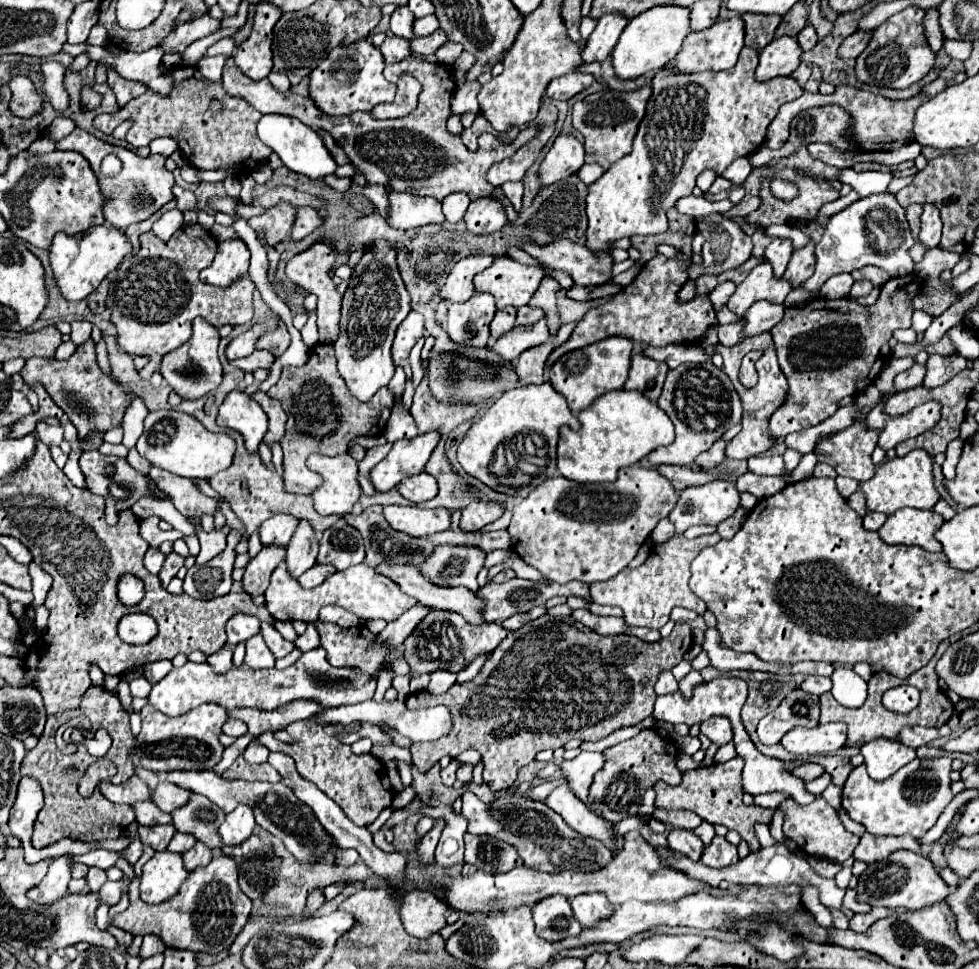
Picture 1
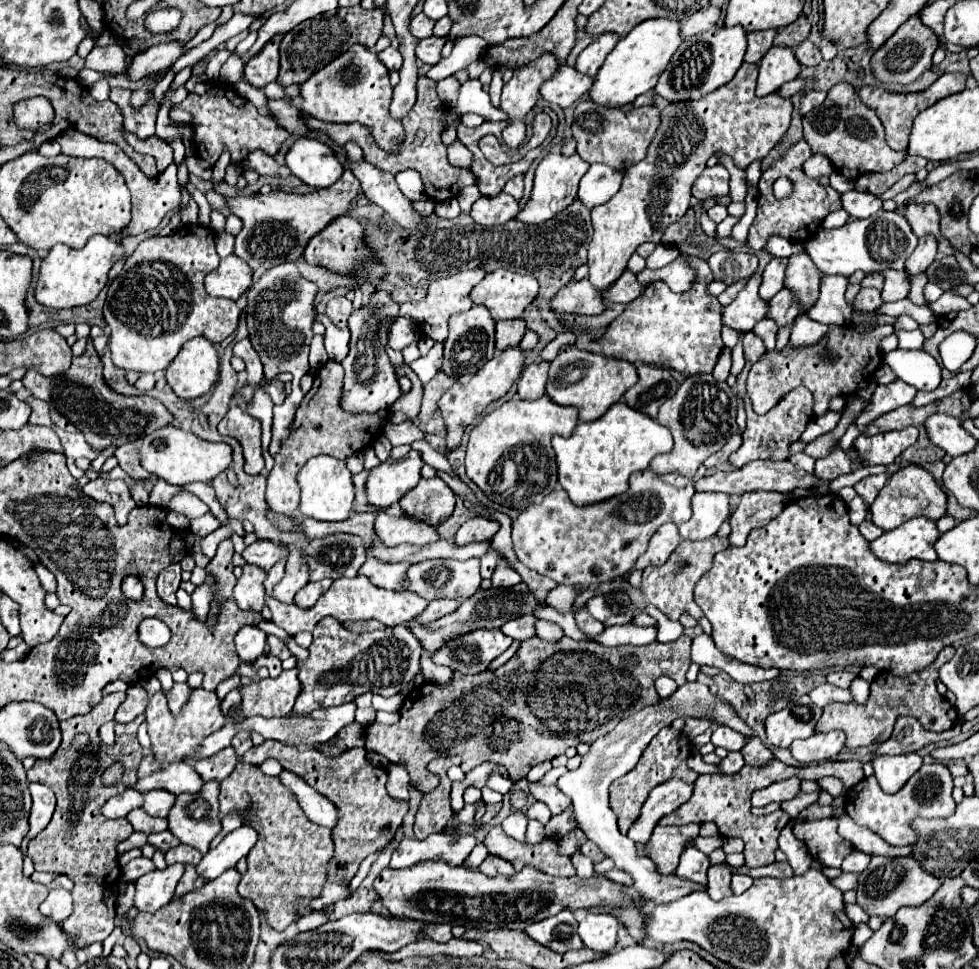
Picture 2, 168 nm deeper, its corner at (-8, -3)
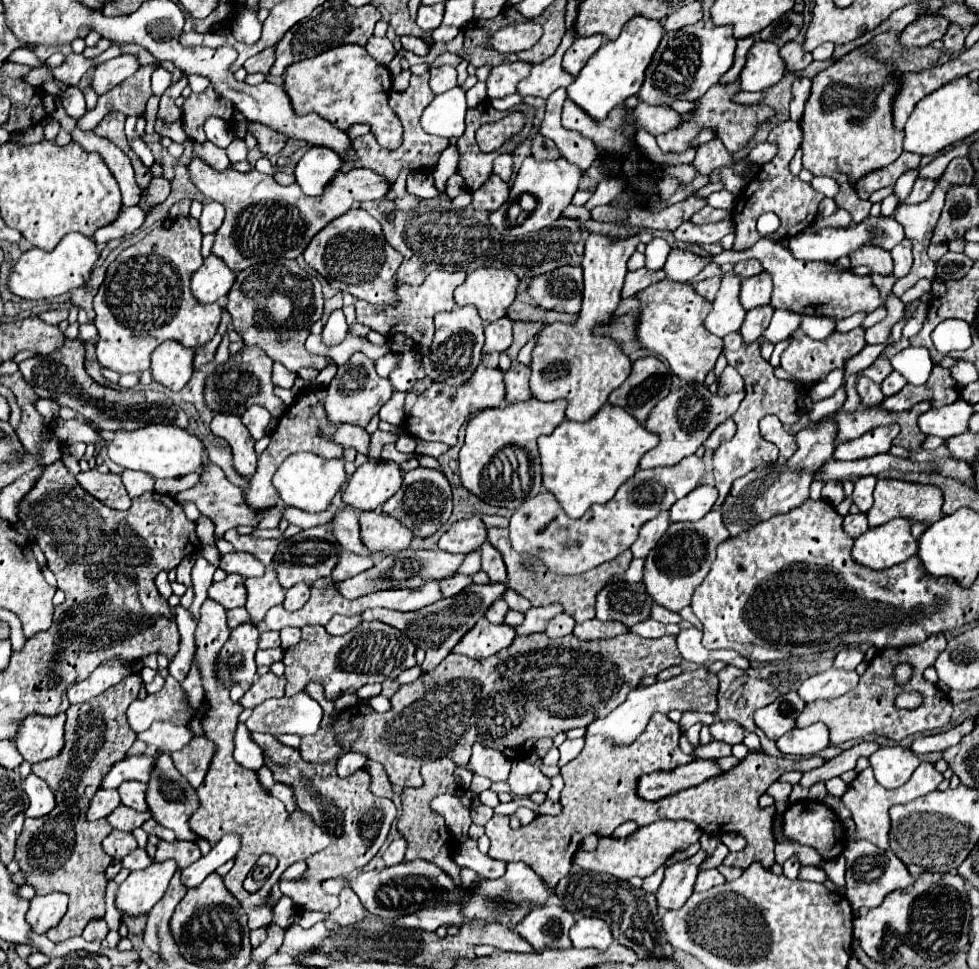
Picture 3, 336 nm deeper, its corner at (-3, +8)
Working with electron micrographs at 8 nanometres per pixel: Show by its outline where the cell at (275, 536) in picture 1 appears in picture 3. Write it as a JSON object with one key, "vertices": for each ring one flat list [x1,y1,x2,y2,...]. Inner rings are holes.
{"vertices":[[239,550,225,554,225,556,221,558,219,568,223,568,223,570,229,572,229,574,231,574,231,572,239,572,239,574,245,576,245,578,263,576,263,572,265,572,265,566,263,566,255,556,251,556,249,552,239,552]]}

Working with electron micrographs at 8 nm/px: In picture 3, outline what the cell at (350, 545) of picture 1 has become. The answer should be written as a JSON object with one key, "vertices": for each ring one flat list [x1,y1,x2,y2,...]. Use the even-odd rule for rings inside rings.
{"vertices":[[315,526,309,530,301,530,299,534,283,540,273,558,271,568,277,570,277,576,279,576,279,582,283,588,291,588,299,582,313,584,317,578,331,576,335,564,339,562,339,552,343,552,343,546,335,540,335,534,331,532,331,528]]}

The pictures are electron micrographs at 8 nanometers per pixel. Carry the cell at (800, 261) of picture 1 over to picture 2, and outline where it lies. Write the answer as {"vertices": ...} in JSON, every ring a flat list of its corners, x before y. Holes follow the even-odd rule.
{"vertices":[[780,291,776,293,770,303,768,303,768,313,766,317,770,317,772,321,776,321,778,327,786,327,790,325,796,317,798,317,798,307,796,303,792,303,792,295,788,295,788,291]]}

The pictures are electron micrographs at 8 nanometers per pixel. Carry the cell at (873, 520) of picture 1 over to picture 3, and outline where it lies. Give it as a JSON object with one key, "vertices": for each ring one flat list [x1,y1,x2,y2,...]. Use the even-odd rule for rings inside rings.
{"vertices":[[857,512,857,514,847,514,847,516,845,516,843,528,845,528,845,532,847,532,851,538,857,538,857,536,861,536,863,532,869,530,869,524,867,524,865,514,863,514,863,512]]}

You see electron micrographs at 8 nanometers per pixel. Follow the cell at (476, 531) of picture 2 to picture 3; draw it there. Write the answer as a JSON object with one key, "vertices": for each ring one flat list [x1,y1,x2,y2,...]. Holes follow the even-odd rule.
{"vertices":[[479,516,467,520,457,520,451,528,439,538,439,548,445,552,469,554,477,550,487,540,487,528]]}

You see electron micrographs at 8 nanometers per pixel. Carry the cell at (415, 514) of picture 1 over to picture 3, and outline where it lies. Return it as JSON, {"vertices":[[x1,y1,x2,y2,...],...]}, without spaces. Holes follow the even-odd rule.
{"vertices":[[379,510,377,512,361,512,359,522,361,522,363,544,371,552,399,552,399,550,405,550,413,540,409,528,403,528,403,524,399,524,399,520,395,520,393,516,383,516,383,512,379,512]]}

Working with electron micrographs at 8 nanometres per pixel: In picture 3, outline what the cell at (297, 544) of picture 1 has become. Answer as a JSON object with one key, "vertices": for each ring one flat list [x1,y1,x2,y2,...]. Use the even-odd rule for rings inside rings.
{"vertices":[[267,570,261,578,247,578,247,604,245,608,251,614,251,622,257,624,265,618,267,610,283,602,285,588,275,580,275,572]]}

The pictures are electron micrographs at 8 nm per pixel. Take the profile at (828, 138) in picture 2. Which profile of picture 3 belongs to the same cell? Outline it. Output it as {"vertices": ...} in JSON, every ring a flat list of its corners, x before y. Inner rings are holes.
{"vertices":[[855,48,813,78,813,90,801,118,803,168,809,170,813,176,829,176,839,182,841,192,835,196,835,202,839,208,845,208,851,214,853,222,861,222,865,216,869,216,871,210,871,202,857,196,855,182,867,172,895,162,903,152,903,132,897,132,891,122,891,96,897,90,895,80,891,80,893,74,893,68,883,66,879,60,873,58,873,48]]}

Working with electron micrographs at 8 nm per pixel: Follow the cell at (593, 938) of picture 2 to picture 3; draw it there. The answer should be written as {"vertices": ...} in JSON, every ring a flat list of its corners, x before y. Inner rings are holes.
{"vertices":[[581,916,571,928,571,942,575,948,599,948,605,950,611,942,611,930,601,918]]}

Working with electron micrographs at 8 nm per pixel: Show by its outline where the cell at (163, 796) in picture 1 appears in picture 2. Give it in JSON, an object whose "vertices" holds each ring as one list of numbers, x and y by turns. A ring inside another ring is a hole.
{"vertices":[[148,791,144,795,142,809,152,817,166,817,168,811,172,809,172,799,174,795,168,791]]}

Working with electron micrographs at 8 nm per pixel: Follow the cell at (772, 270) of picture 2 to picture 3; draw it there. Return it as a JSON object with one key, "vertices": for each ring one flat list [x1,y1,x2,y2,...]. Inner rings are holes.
{"vertices":[[761,272,743,280,739,300,745,306,745,310,767,304,769,298,771,298,771,276,767,276,767,272]]}

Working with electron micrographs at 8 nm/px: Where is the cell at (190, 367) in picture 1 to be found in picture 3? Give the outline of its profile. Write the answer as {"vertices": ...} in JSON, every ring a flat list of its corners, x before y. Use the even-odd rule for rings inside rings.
{"vertices":[[175,340,163,342,151,356,153,380,177,392,189,382,193,374,193,360,193,348,183,348,183,344]]}

